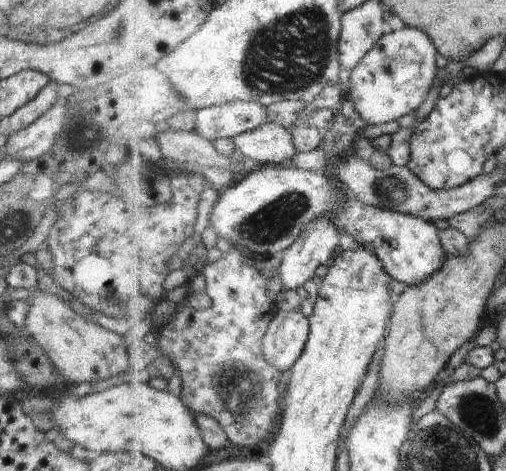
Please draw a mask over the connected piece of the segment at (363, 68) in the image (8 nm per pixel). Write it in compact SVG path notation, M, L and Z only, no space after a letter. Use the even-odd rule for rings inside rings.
M409 26L403 32L387 33L353 71L347 95L356 102L358 111L365 117L368 124L387 124L387 122L399 120L411 112L417 112L427 100L427 94L431 92L435 78L439 74L440 68L437 66L439 55L440 52L435 42L431 40L431 36L419 28Z

